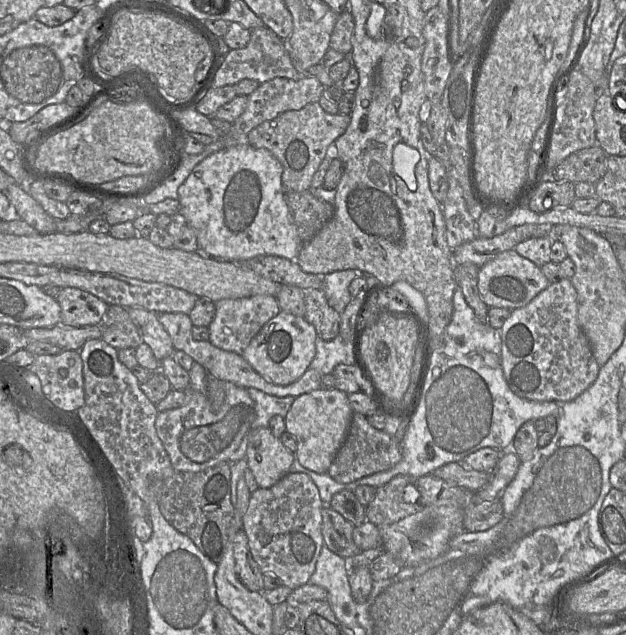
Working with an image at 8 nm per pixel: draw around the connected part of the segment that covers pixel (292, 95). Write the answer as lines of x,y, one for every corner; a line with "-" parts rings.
276,77
261,83
250,95
248,95
247,105
244,112
232,123
231,133
226,135
236,135
245,140
245,136
261,123
272,120
284,112
300,110
309,103
318,102
324,89
325,87
315,77
303,77
299,80

